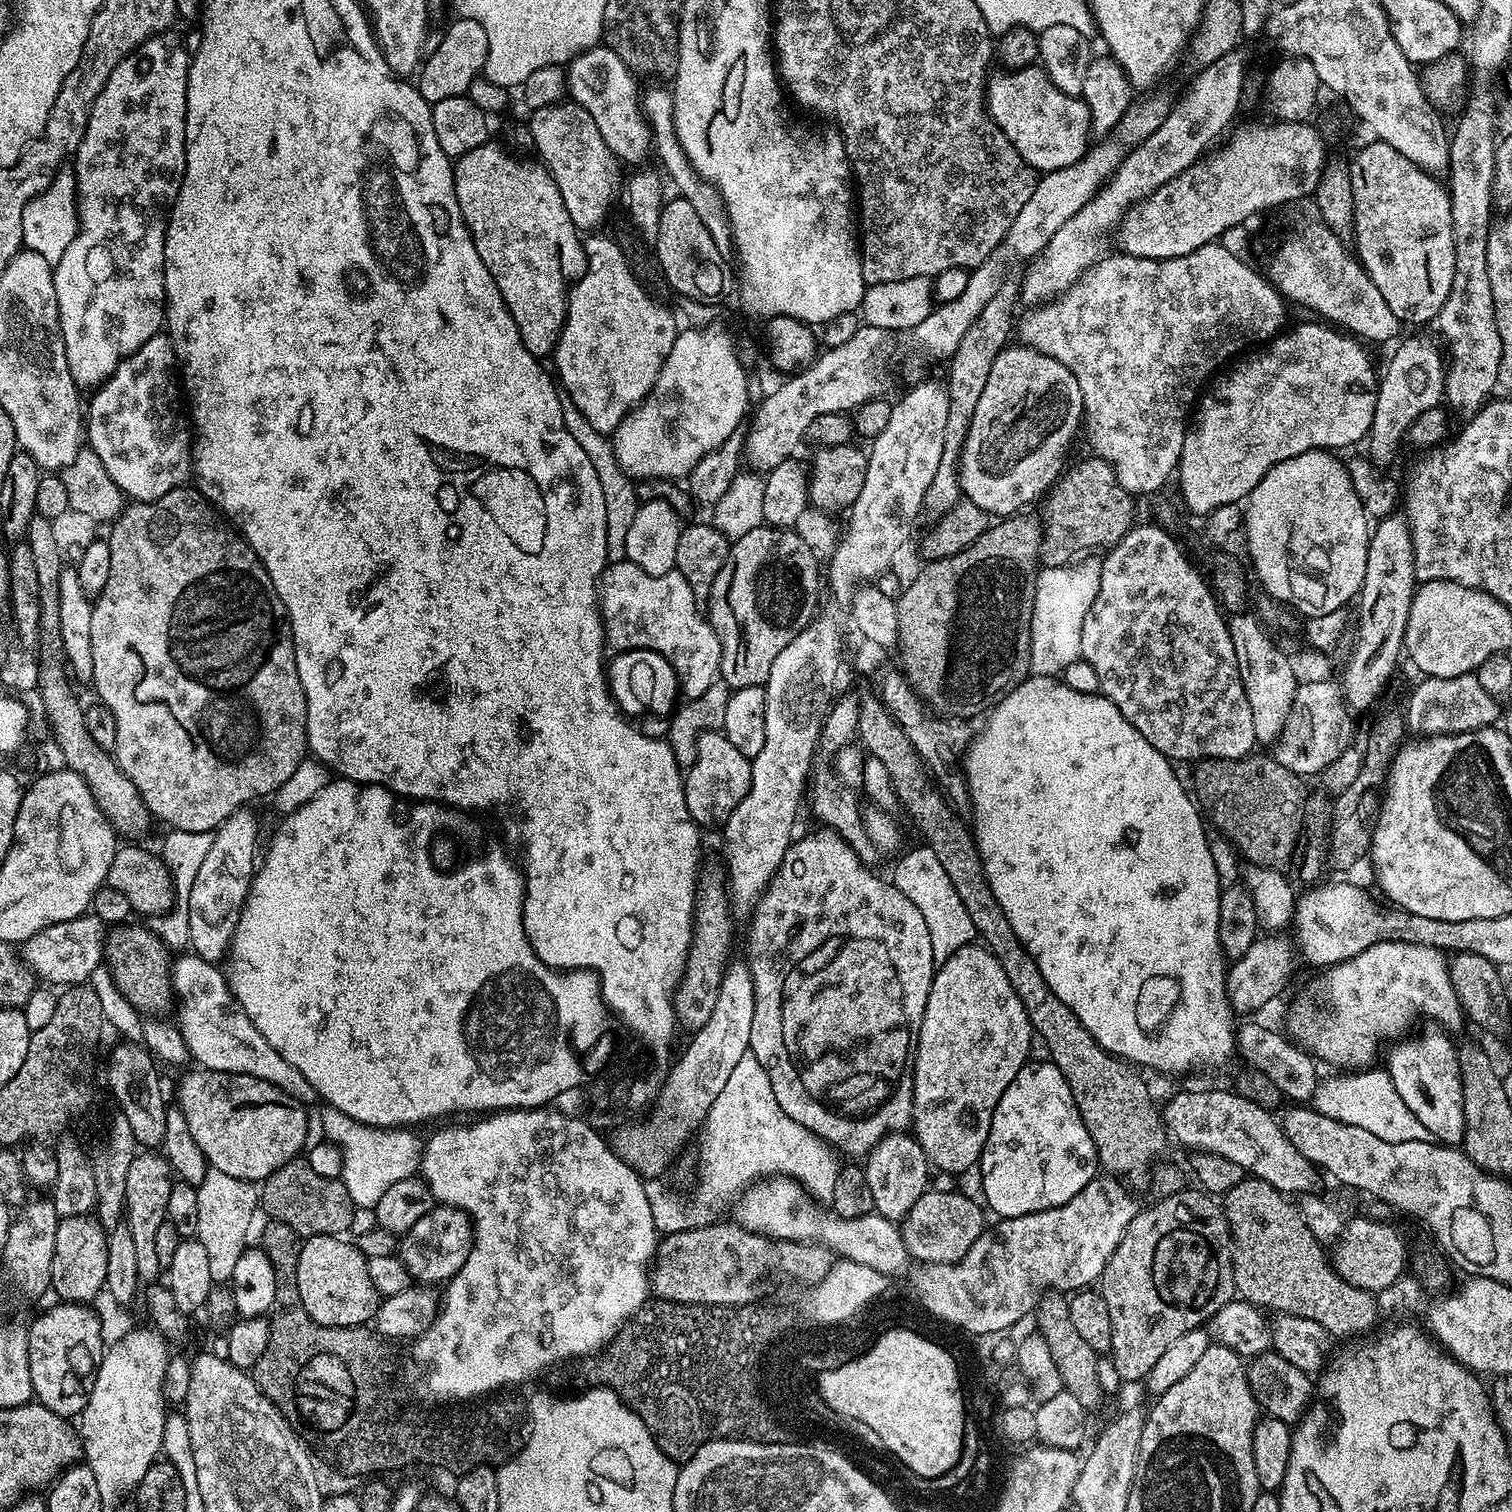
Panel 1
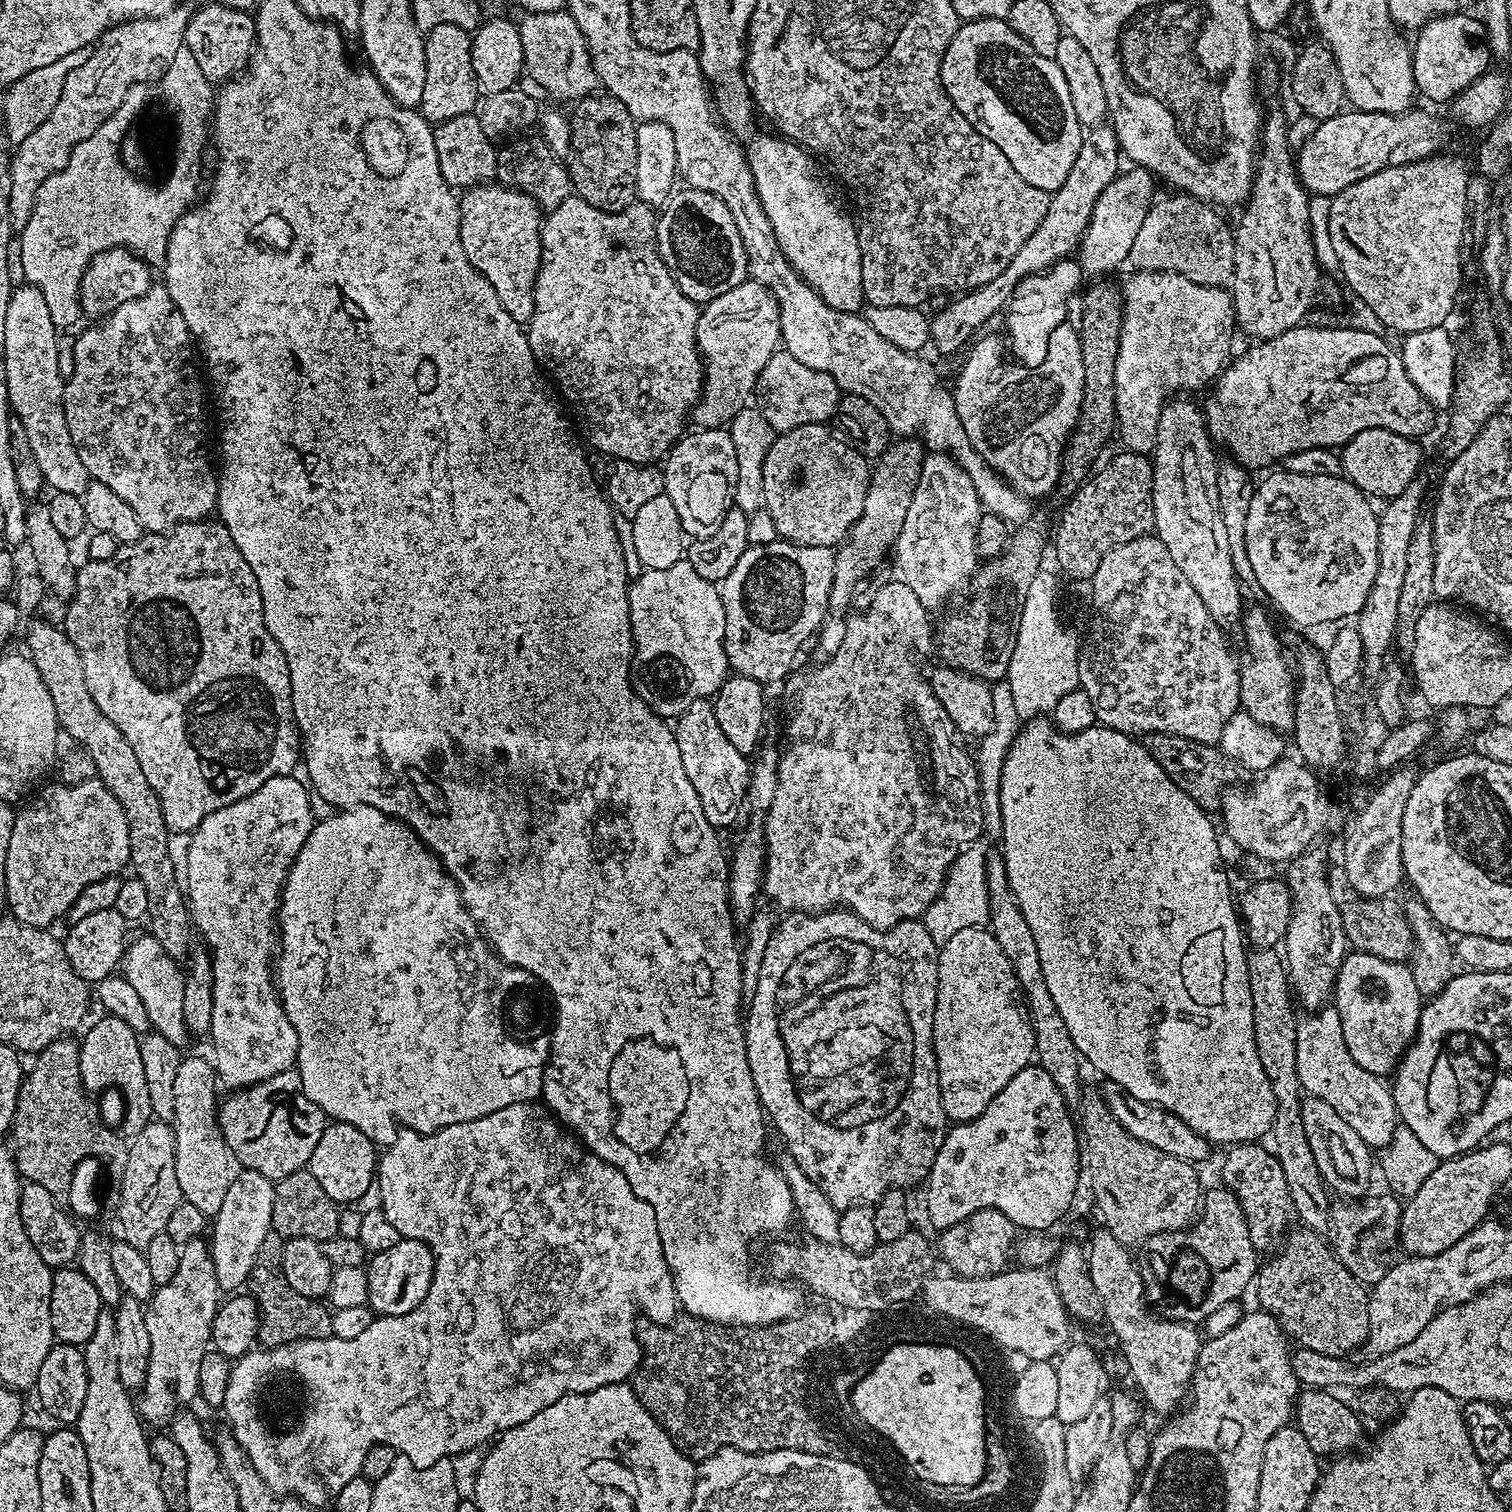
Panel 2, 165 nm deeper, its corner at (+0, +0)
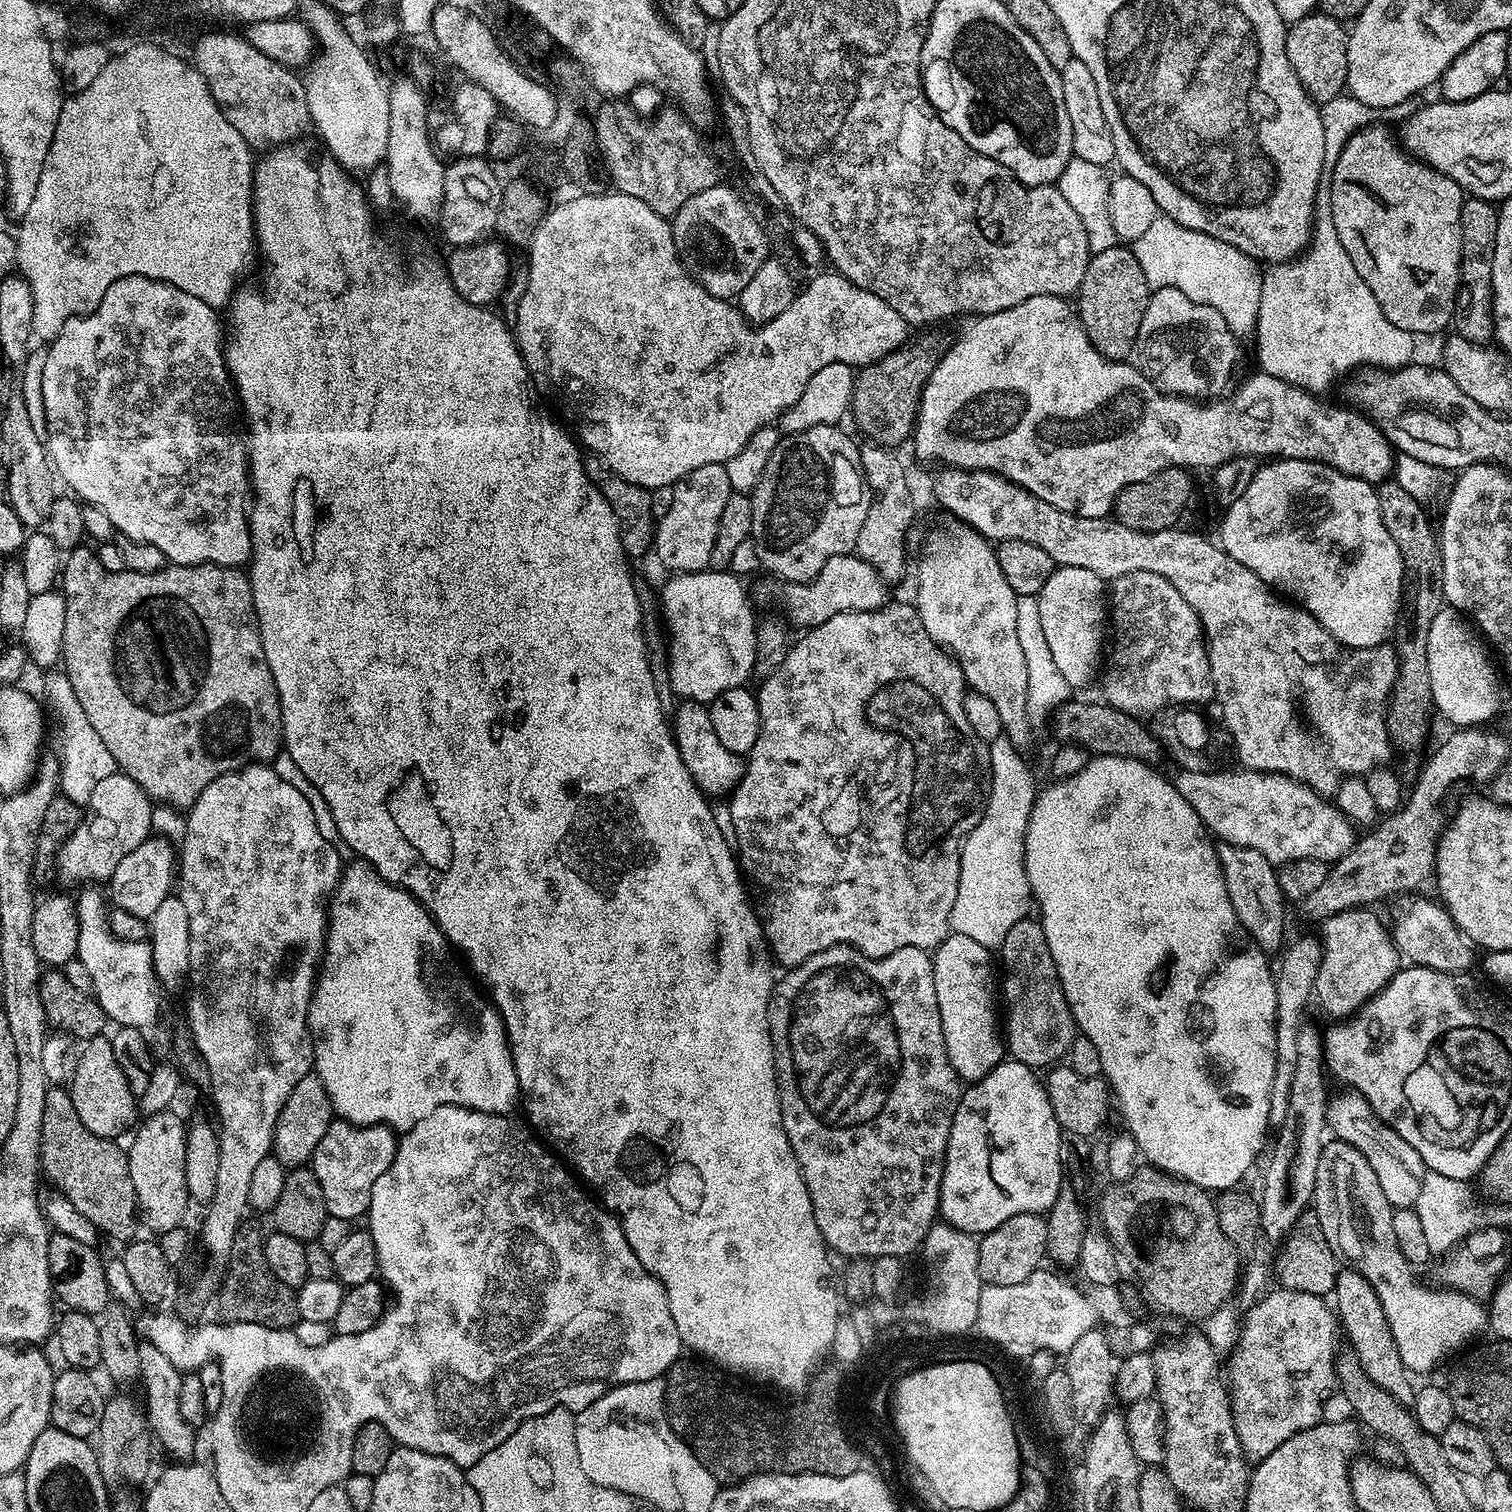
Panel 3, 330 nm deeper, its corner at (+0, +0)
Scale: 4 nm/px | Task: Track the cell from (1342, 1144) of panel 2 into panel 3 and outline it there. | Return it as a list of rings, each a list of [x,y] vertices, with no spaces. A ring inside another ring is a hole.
[[[1332,1138],[1329,1141],[1329,1144],[1327,1141],[1321,1147],[1316,1167],[1316,1184],[1312,1188],[1312,1204],[1318,1222],[1322,1222],[1322,1234],[1326,1234],[1326,1242],[1332,1253],[1351,1271],[1362,1274],[1362,1278],[1366,1278],[1377,1295],[1392,1335],[1392,1348],[1400,1359],[1401,1366],[1412,1372],[1428,1372],[1435,1364],[1442,1363],[1451,1352],[1458,1351],[1463,1344],[1473,1343],[1471,1340],[1486,1328],[1485,1309],[1483,1312],[1480,1309],[1481,1301],[1466,1292],[1458,1292],[1447,1286],[1427,1288],[1416,1281],[1413,1265],[1408,1263],[1395,1242],[1394,1225],[1391,1221],[1394,1209],[1378,1182],[1378,1174],[1374,1174],[1370,1162],[1357,1148],[1344,1140]]]

